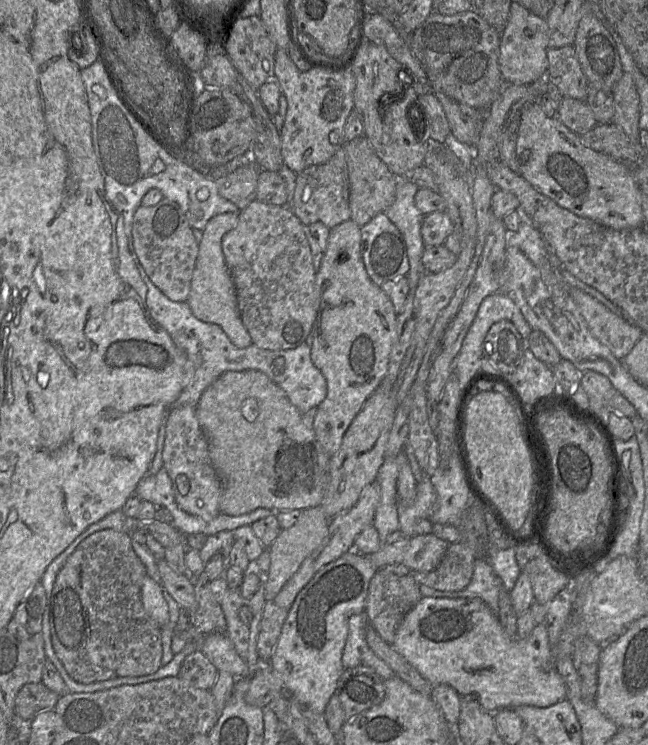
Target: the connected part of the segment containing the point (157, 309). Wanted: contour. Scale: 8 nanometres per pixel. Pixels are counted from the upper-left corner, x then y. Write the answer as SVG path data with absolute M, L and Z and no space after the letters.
M155 285L148 290L149 301L154 310L152 318L171 336L178 348L186 355L186 385L174 402L173 408L181 406L197 407L203 392L227 371L259 370L266 374L287 395L289 401L304 414L323 401L327 393L327 382L321 371L312 363L310 348L313 341L311 331L305 342L293 349L268 350L253 343L246 348L237 348L223 329L215 324L199 320L194 316L187 302L173 302Z

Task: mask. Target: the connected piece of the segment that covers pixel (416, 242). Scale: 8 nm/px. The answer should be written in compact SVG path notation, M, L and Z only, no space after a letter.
M397 179L394 202L384 212L399 230L406 246L409 271L405 276L409 294L415 294L419 278L426 272L421 263L424 250L421 225L424 215L418 210L414 201L418 189L414 183Z

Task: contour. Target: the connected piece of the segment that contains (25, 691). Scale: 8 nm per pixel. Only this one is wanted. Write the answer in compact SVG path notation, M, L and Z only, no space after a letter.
M42 682L27 683L15 698L15 715L23 720L33 720L41 712L54 710L59 697Z

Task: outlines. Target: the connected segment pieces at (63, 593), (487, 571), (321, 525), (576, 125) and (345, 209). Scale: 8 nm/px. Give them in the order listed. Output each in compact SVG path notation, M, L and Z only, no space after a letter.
M102 529L92 533L86 537L68 557L56 577L52 590L50 600L50 634L53 649L72 679L82 684L91 684L112 678L138 677L152 674L162 666L161 627L147 614L141 599L142 581L146 575L146 567L135 553L130 536L125 532L114 529Z
M476 559L470 584L462 591L438 591L426 585L420 585L420 592L436 598L479 598L498 615L501 579L496 575L486 559Z
M311 507L301 511L297 522L281 532L269 547L270 568L266 576L262 576L265 586L265 601L273 599L297 572L303 561L315 552L326 540L330 518L320 507Z
M563 97L558 110L558 118L571 131L581 136L597 125L587 102Z
M343 147L326 163L309 166L296 175L292 211L305 226L320 222L331 229L350 219L348 167Z

